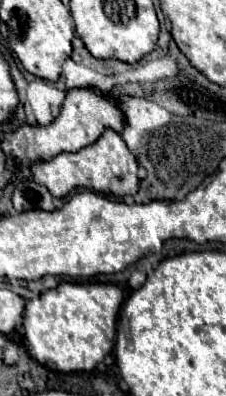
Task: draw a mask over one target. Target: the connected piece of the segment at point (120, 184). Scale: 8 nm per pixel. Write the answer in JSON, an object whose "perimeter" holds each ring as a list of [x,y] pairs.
{"perimeter":[[[105,129],[103,135],[89,147],[79,149],[77,153],[59,153],[51,157],[49,161],[35,161],[31,163],[33,181],[39,185],[45,185],[53,197],[65,197],[77,187],[85,187],[91,191],[125,197],[135,195],[139,187],[137,179],[137,159],[129,151],[129,147],[123,143],[121,135],[113,129]]]}

